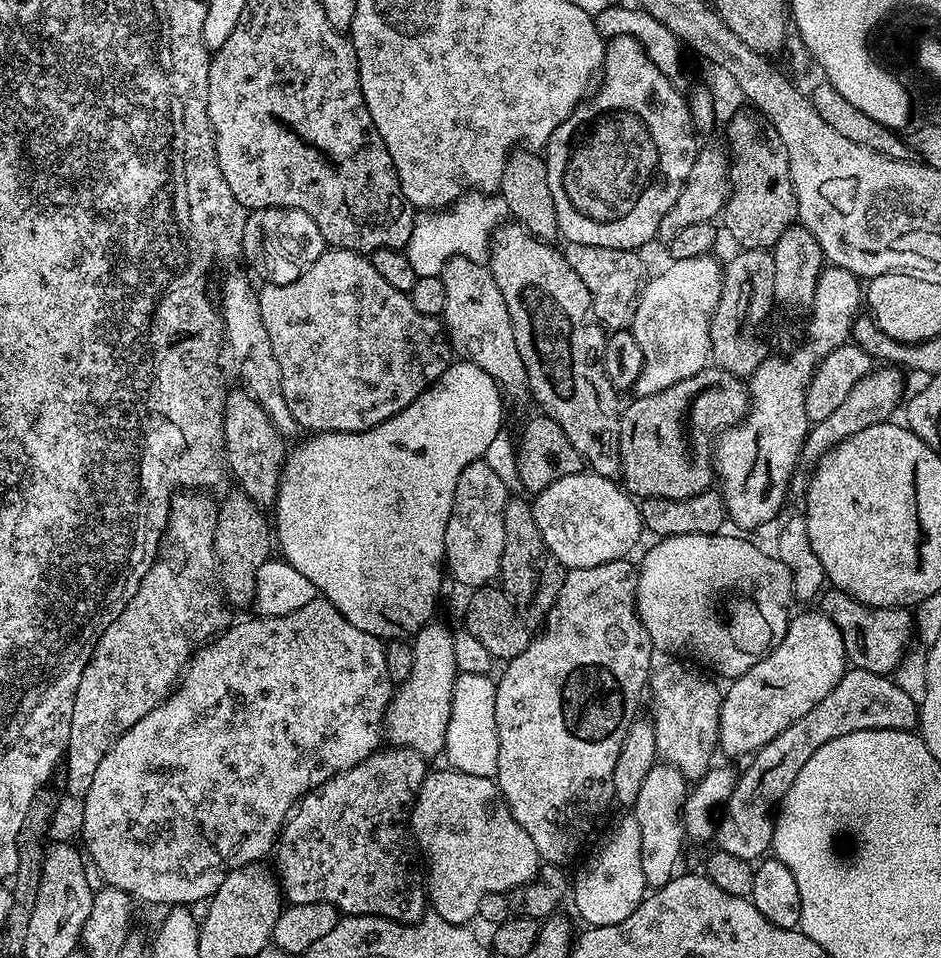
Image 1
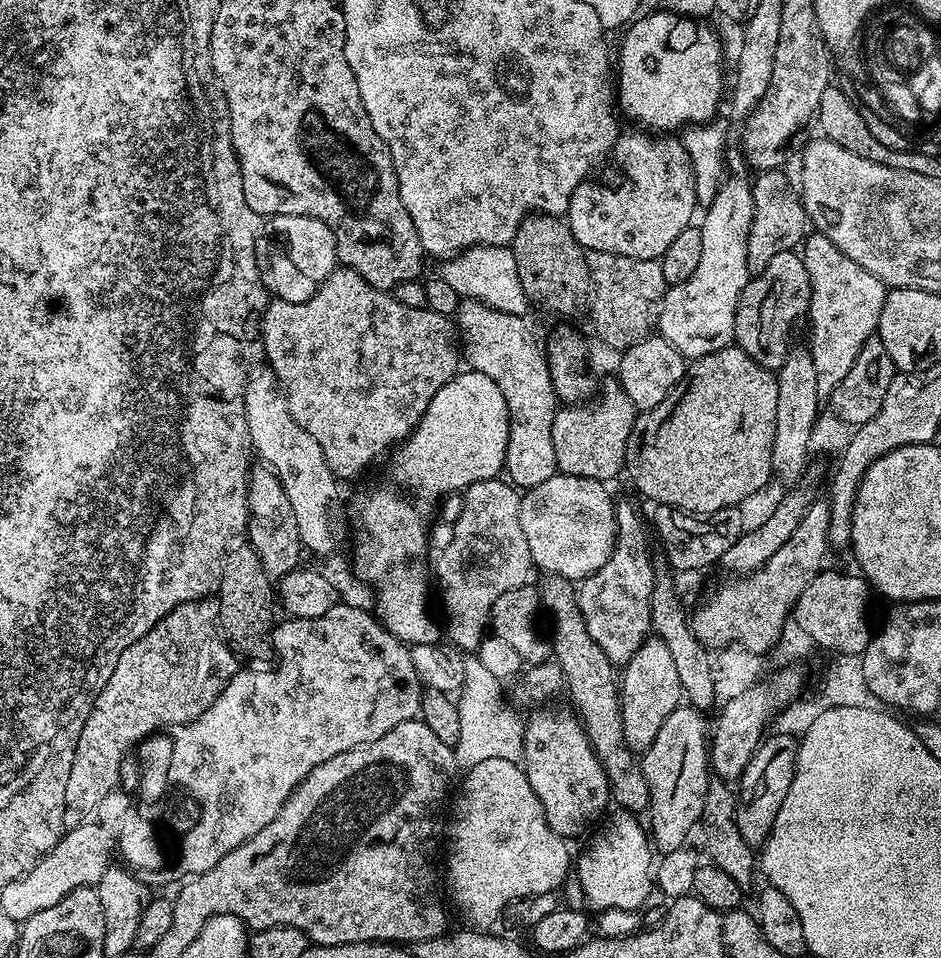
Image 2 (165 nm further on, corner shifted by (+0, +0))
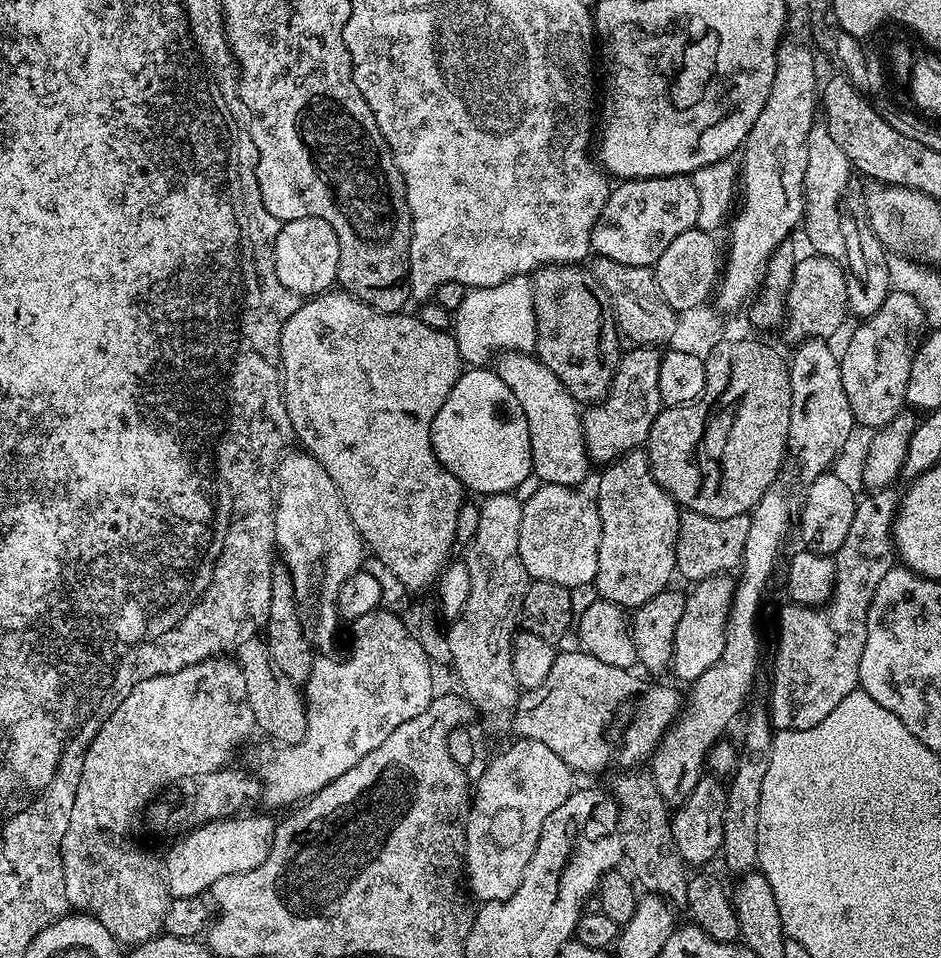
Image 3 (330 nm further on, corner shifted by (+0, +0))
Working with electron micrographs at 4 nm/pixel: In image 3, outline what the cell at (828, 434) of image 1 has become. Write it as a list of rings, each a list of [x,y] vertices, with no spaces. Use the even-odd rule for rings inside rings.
[[[721,574],[697,580],[691,588],[692,593],[689,591],[684,598],[684,609],[678,622],[678,630],[674,630],[670,665],[670,672],[685,682],[697,680],[699,676],[706,674],[706,670],[710,670],[710,666],[714,666],[714,662],[718,662],[718,658],[722,658],[730,602],[734,598],[736,580],[731,575]]]

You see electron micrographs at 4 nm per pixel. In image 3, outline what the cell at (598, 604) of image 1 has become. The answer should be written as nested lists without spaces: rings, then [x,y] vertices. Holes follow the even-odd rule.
[[[633,450],[620,456],[603,469],[596,484],[594,499],[598,506],[598,518],[602,522],[602,538],[598,542],[598,570],[594,581],[595,595],[601,600],[609,600],[625,610],[635,610],[654,594],[665,591],[676,572],[676,539],[681,509],[675,498],[652,477],[647,455]]]

